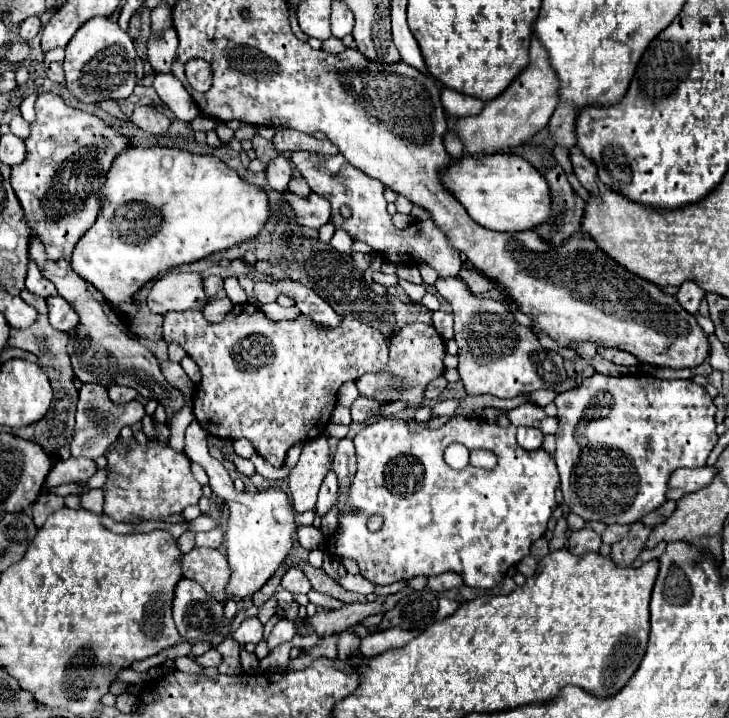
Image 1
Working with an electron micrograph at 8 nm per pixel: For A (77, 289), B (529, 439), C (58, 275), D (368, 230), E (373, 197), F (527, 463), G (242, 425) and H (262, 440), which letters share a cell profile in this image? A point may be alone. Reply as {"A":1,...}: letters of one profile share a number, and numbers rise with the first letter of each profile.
{"A":1,"B":2,"C":1,"D":3,"E":3,"F":4,"G":5,"H":5}

